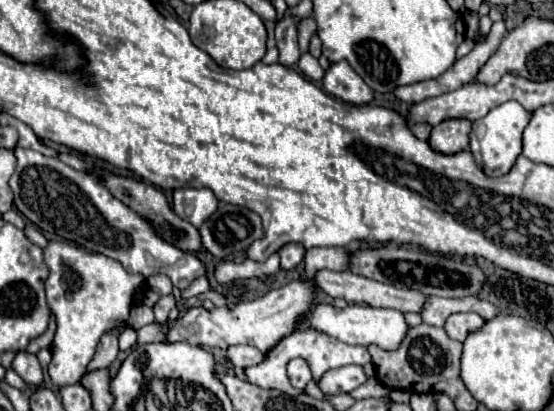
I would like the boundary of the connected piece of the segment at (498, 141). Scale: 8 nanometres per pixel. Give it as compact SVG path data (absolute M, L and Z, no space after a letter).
M506 101L498 107L494 107L486 117L476 119L472 123L472 131L470 131L470 151L474 155L476 165L490 177L500 177L506 175L518 155L522 153L522 131L526 129L528 121L530 121L532 113L526 111L520 103L516 101Z

